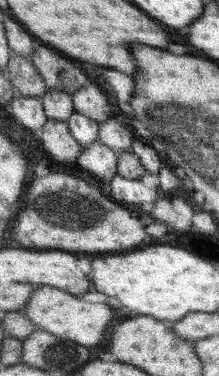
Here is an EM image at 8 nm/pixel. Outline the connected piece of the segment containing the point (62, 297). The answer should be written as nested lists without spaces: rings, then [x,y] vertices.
[[[36,286],[36,296],[28,300],[28,306],[20,312],[24,313],[37,328],[50,332],[56,338],[72,340],[81,346],[96,346],[106,340],[108,328],[112,324],[112,308],[108,304],[90,304],[74,298],[72,293],[62,292],[62,289]]]

